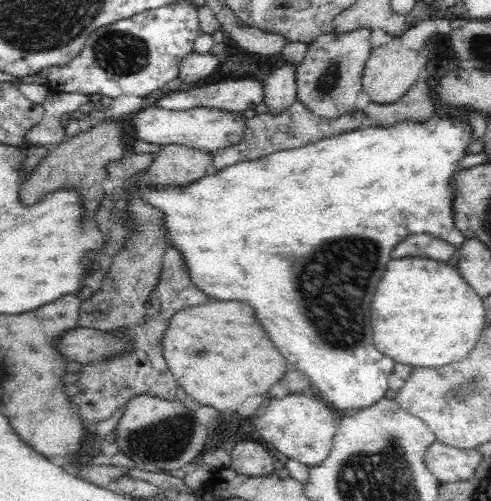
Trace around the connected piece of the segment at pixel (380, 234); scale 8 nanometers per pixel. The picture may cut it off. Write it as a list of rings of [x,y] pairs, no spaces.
[[[441,116],[437,132],[427,132],[421,126],[413,124],[395,125],[364,125],[359,129],[351,129],[335,137],[325,137],[321,140],[291,150],[274,152],[273,154],[258,158],[257,160],[241,161],[240,163],[222,168],[216,174],[209,174],[181,187],[145,188],[141,195],[155,205],[165,216],[165,232],[168,240],[177,244],[183,255],[186,270],[189,272],[191,281],[201,292],[209,292],[209,299],[237,300],[249,304],[253,312],[257,312],[255,320],[261,320],[265,324],[265,332],[273,336],[273,344],[277,344],[277,350],[285,356],[287,364],[293,364],[297,370],[308,377],[315,387],[321,390],[327,402],[331,402],[339,410],[363,410],[379,402],[388,390],[388,376],[392,374],[395,362],[389,356],[382,355],[373,342],[373,324],[371,324],[371,302],[373,292],[385,272],[385,264],[389,260],[389,250],[409,235],[427,234],[436,236],[441,240],[448,241],[456,252],[467,239],[464,233],[455,227],[453,219],[453,170],[455,162],[465,154],[465,144],[461,140],[463,134],[469,132],[469,126],[457,122],[456,116]]]

